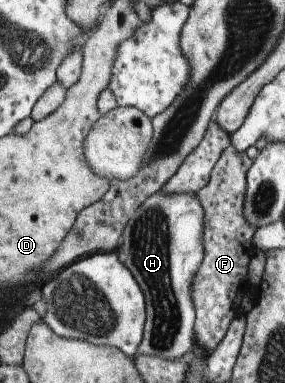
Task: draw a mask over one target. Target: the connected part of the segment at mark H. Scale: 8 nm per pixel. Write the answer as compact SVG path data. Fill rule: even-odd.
M155 192L149 196L134 214L131 215L123 230L123 240L115 251L119 261L133 274L144 295L146 304L146 322L143 340L137 348L138 355L152 355L177 360L186 356L195 346L193 328L196 312L191 298L193 278L203 260L203 230L205 214L195 194L163 194Z

